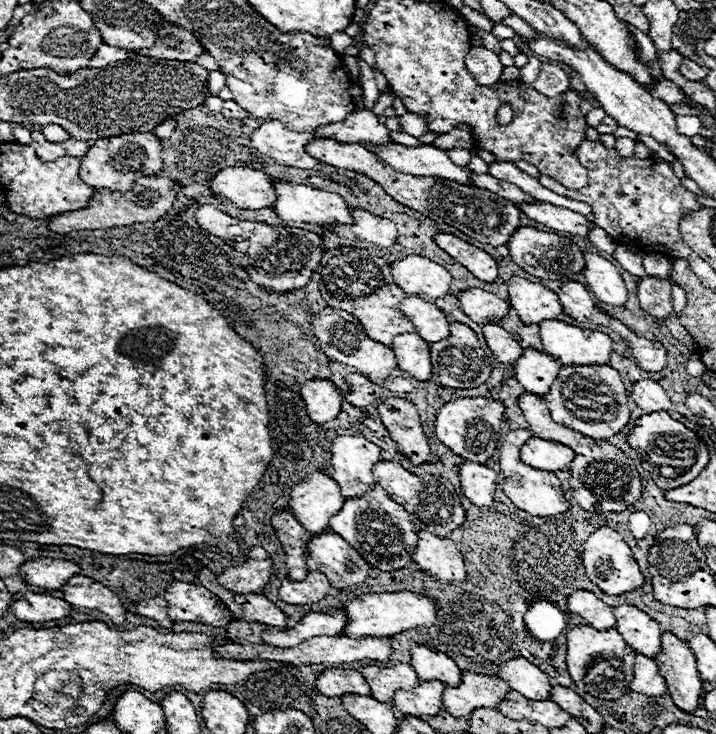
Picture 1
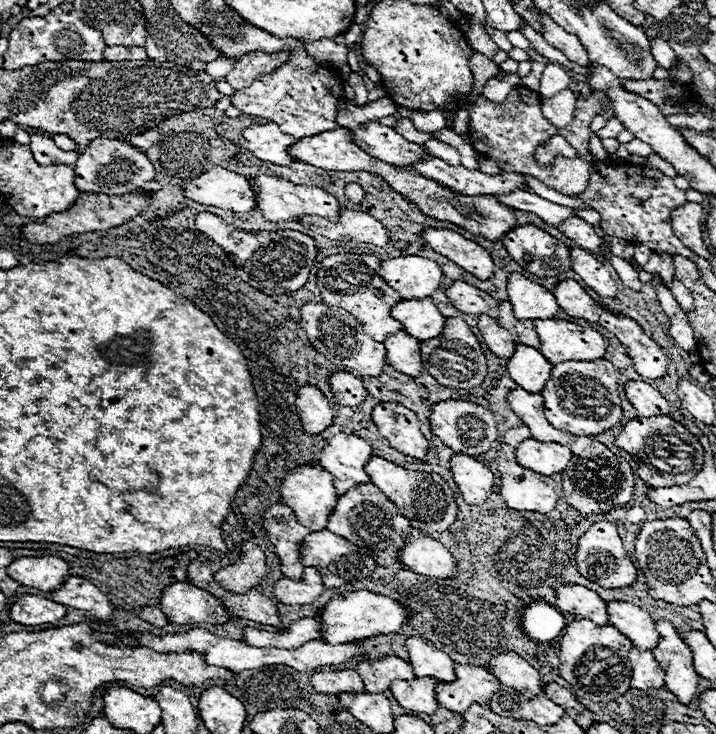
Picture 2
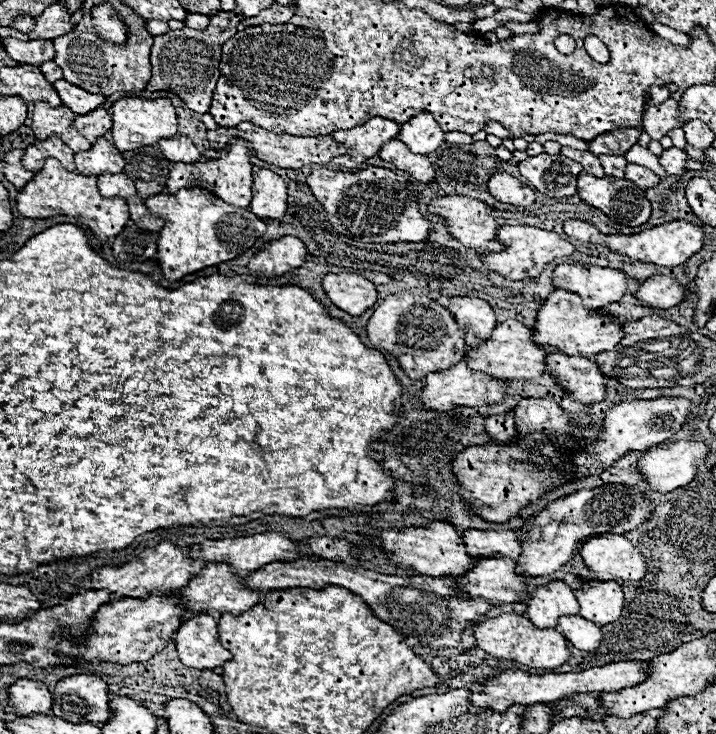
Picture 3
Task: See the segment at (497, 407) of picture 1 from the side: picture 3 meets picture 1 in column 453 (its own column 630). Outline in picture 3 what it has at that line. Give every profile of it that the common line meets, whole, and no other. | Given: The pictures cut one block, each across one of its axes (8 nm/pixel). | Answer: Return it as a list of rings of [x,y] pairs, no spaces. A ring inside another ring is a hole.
[[[686,398],[632,400],[632,402],[620,402],[620,404],[612,406],[606,414],[600,440],[592,448],[586,448],[580,454],[572,454],[572,462],[574,462],[572,480],[596,476],[628,452],[648,450],[648,448],[654,448],[654,446],[666,442],[670,436],[674,436],[682,428],[686,418],[690,416],[690,410],[692,410],[692,404]]]

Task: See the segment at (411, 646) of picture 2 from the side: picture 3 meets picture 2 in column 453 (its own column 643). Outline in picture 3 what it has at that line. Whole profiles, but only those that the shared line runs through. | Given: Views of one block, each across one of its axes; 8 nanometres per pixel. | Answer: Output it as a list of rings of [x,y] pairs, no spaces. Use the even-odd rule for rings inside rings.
[[[624,660],[624,662],[610,662],[606,666],[594,666],[582,672],[566,672],[566,674],[544,674],[544,676],[534,676],[534,674],[526,674],[522,670],[506,670],[500,672],[498,676],[484,680],[482,684],[472,684],[472,704],[480,706],[480,708],[492,708],[492,710],[500,710],[506,712],[508,706],[512,704],[522,704],[522,706],[530,706],[530,704],[550,704],[556,702],[560,698],[568,698],[574,694],[586,694],[586,692],[618,692],[620,688],[628,688],[632,684],[640,684],[640,680],[648,678],[648,668],[650,664],[644,660]]]

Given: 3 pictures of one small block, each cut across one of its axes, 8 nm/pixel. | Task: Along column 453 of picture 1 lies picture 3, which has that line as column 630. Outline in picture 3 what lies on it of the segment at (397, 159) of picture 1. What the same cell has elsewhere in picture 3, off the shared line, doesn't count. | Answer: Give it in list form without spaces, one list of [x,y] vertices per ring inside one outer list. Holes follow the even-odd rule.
[[[626,164],[626,180],[632,180],[638,188],[652,188],[660,182],[660,178],[646,166],[638,166],[638,164]]]

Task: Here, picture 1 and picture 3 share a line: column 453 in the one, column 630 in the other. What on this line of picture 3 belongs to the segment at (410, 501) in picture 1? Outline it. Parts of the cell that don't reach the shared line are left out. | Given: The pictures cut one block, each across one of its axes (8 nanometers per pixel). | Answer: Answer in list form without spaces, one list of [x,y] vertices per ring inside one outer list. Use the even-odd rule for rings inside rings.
[[[604,484],[554,500],[520,528],[520,532],[524,532],[524,544],[522,554],[518,556],[518,572],[526,576],[548,576],[554,570],[560,570],[578,552],[578,546],[584,540],[606,532],[624,534],[636,530],[640,524],[648,522],[652,510],[654,502],[644,496],[644,490],[626,484]]]

